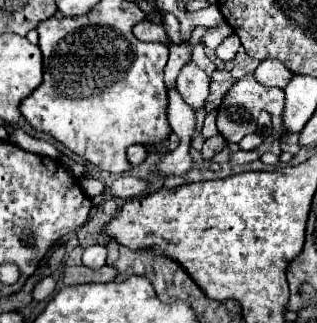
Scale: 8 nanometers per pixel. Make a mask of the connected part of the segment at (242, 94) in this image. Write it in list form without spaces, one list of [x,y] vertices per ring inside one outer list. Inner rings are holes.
[[[246,75],[244,79],[240,79],[238,83],[234,83],[230,87],[230,91],[224,95],[222,105],[218,107],[218,131],[220,135],[230,141],[230,143],[238,143],[244,135],[248,133],[258,133],[258,115],[260,111],[268,111],[272,115],[272,129],[282,135],[284,127],[282,127],[282,109],[284,109],[284,91],[278,87],[264,87],[260,85],[254,75]]]

